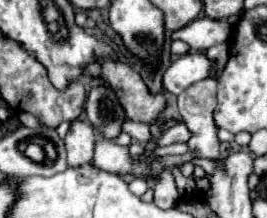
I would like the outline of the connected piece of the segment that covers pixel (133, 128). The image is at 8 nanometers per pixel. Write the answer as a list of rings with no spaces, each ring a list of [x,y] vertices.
[[[126,120],[124,122],[124,132],[128,132],[134,140],[138,140],[140,144],[146,144],[152,140],[152,134],[150,134],[150,128],[148,124],[142,124],[142,122],[132,122],[132,120]]]

